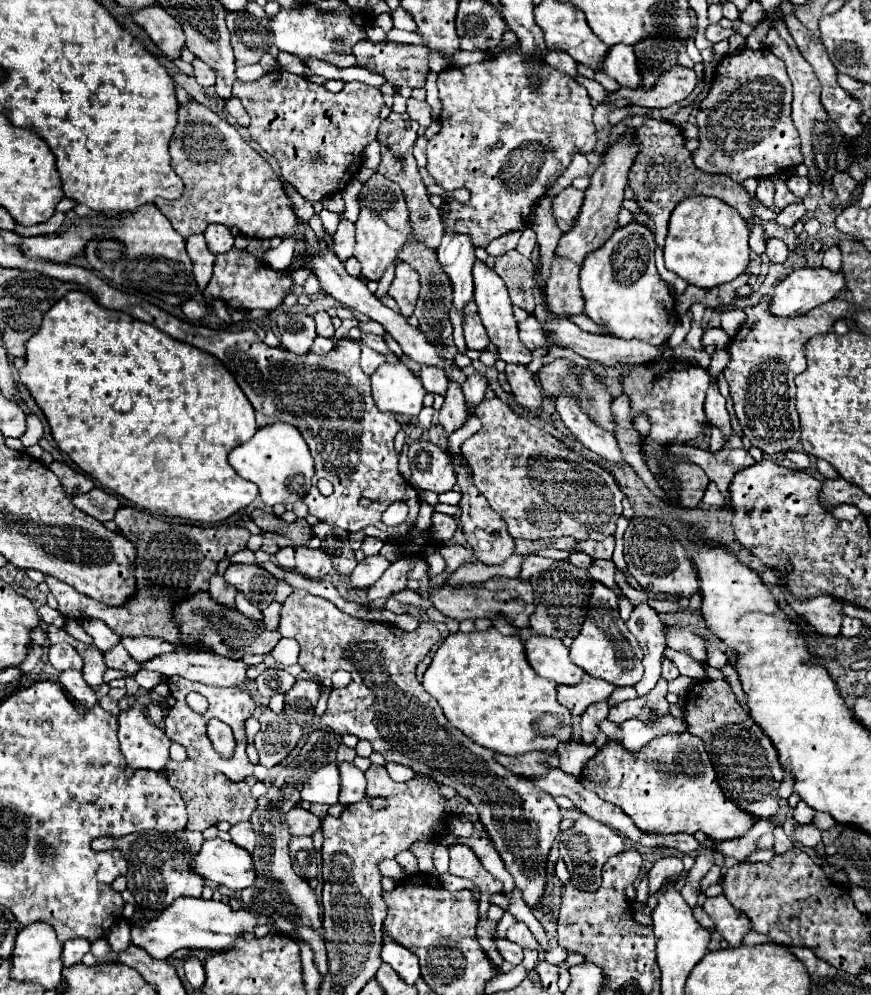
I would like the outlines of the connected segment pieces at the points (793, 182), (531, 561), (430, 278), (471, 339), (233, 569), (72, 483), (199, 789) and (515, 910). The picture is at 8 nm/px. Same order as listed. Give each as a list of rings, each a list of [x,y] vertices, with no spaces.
[[[790,176],[790,178],[788,178],[788,188],[790,188],[798,198],[806,198],[808,188],[810,188],[810,182],[808,182],[808,178],[802,178],[802,176]]]
[[[528,556],[528,558],[524,560],[524,564],[522,564],[520,578],[522,578],[522,580],[528,580],[530,576],[534,576],[534,574],[540,574],[540,572],[544,572],[544,570],[548,570],[548,568],[552,568],[552,566],[558,566],[558,564],[562,564],[562,562],[566,562],[566,560],[542,558],[542,556]]]
[[[410,242],[406,244],[406,248],[398,254],[398,258],[402,262],[408,262],[414,270],[418,270],[420,280],[422,280],[422,290],[420,290],[420,298],[418,298],[418,306],[414,310],[414,316],[420,322],[420,330],[426,332],[426,338],[438,348],[438,352],[442,352],[442,358],[446,360],[446,364],[454,364],[456,360],[454,356],[458,354],[454,340],[452,340],[452,322],[450,322],[450,308],[452,308],[452,284],[444,272],[444,268],[438,264],[436,260],[436,250],[434,248],[426,248],[426,244],[416,244]]]
[[[478,314],[464,316],[464,340],[472,350],[484,350],[490,344],[490,338],[486,336],[486,328]]]
[[[230,564],[224,574],[224,580],[232,584],[236,590],[242,590],[246,598],[260,610],[264,610],[274,600],[276,578],[262,566]]]
[[[50,462],[48,468],[58,476],[58,480],[62,482],[64,490],[70,494],[70,496],[76,496],[76,494],[86,494],[88,490],[94,488],[94,482],[88,480],[84,474],[72,470],[68,464],[62,464],[62,462]]]
[[[170,760],[166,766],[166,778],[168,778],[170,786],[174,786],[182,794],[182,800],[188,810],[188,824],[186,824],[188,830],[202,832],[208,826],[214,826],[222,820],[226,820],[230,824],[238,824],[238,822],[250,820],[250,814],[256,808],[256,800],[250,794],[250,788],[256,782],[256,778],[232,782],[232,780],[226,780],[226,776],[222,776],[222,774],[204,774],[202,770],[198,770],[194,760],[186,760],[180,764]]]
[[[517,890],[516,898],[508,898],[506,896],[502,896],[502,894],[494,894],[494,896],[490,898],[490,902],[492,902],[492,904],[502,906],[504,911],[510,912],[518,921],[524,922],[528,928],[530,928],[536,940],[542,946],[544,952],[548,952],[549,939],[547,938],[541,923],[523,901],[522,895],[522,892],[519,890]]]

